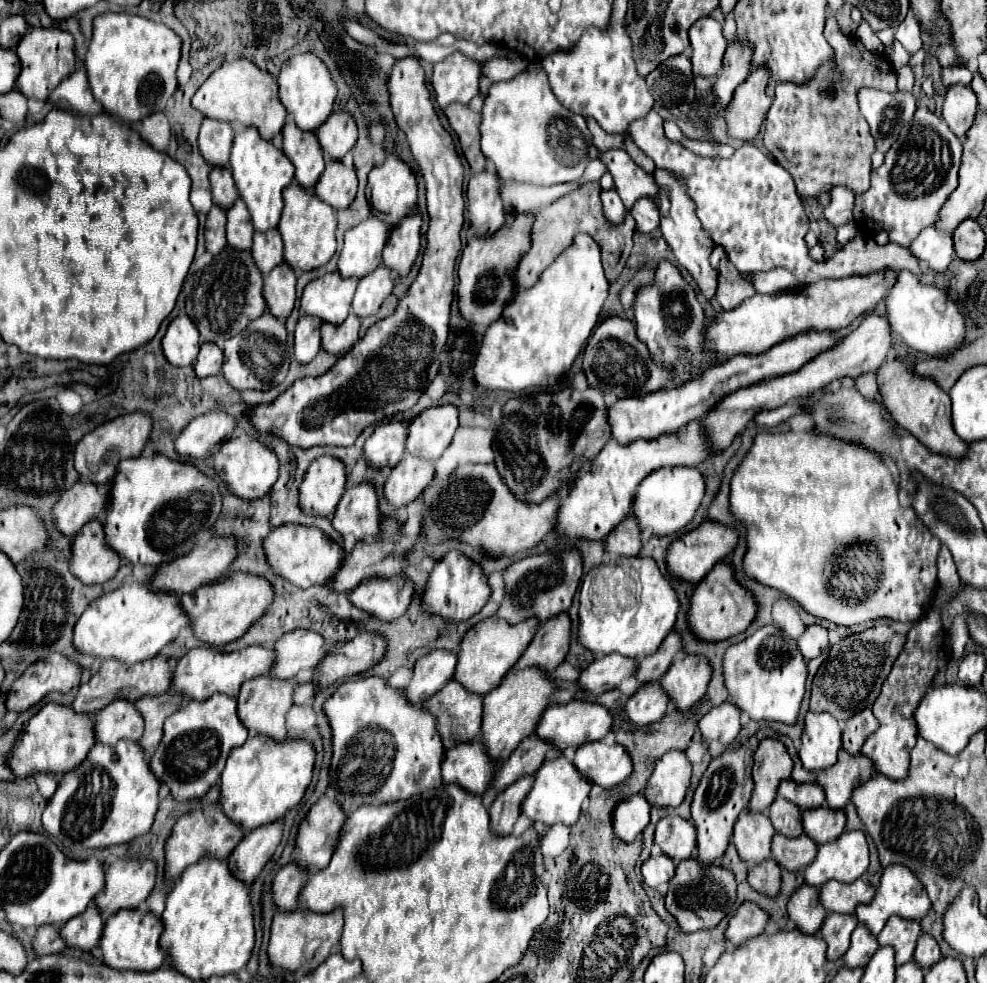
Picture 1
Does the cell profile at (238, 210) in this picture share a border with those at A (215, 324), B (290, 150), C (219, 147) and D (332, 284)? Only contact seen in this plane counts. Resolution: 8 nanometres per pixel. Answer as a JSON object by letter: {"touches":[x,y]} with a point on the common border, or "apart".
{"A":{"touches":[237,249]},"B":"apart","C":"apart","D":"apart"}

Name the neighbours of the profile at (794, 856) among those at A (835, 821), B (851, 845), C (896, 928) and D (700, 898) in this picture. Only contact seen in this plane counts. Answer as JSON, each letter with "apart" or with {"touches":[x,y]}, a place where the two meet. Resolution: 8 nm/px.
{"A":{"touches":[811,838]},"B":{"touches":[812,861]},"C":"apart","D":"apart"}

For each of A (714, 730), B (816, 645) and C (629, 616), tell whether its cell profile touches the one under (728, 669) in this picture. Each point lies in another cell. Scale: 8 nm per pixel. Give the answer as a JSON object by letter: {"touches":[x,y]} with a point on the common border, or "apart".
{"A":{"touches":[736,707]},"B":{"touches":[800,651]},"C":"apart"}

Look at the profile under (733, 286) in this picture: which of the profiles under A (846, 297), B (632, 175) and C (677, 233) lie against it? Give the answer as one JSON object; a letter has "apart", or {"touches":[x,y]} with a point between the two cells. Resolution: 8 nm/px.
{"A":{"touches":[741,304]},"B":"apart","C":{"touches":[716,282]}}

